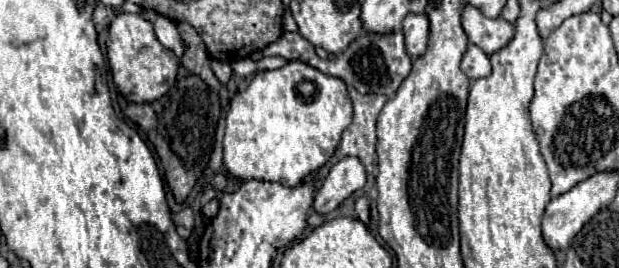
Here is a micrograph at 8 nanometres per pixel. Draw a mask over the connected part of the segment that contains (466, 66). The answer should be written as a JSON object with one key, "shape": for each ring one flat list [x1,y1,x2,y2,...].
{"shape":[[471,44,465,52,465,56,463,56,461,68,471,80,477,80,477,78,487,78,489,76,491,62,489,62,489,56,481,48]]}

